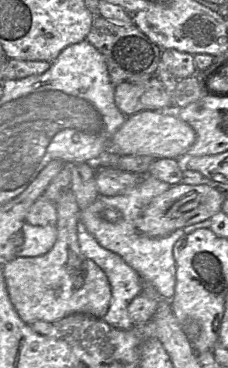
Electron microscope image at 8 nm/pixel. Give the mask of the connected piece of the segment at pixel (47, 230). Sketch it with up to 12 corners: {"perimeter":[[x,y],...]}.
{"perimeter":[[24,223],[17,257],[49,252],[57,239],[56,225]]}

